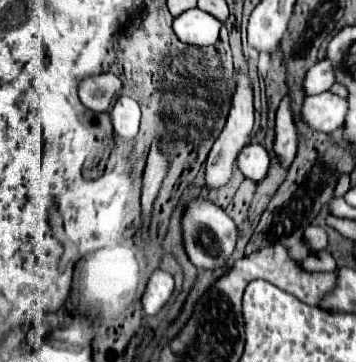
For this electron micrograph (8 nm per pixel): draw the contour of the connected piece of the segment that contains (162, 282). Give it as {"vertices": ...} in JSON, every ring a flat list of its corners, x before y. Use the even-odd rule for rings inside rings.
{"vertices":[[160,268,154,270,148,284,146,284,144,296,142,296,144,314,148,314,148,316,156,314,168,302,172,290,174,290,174,278]]}

